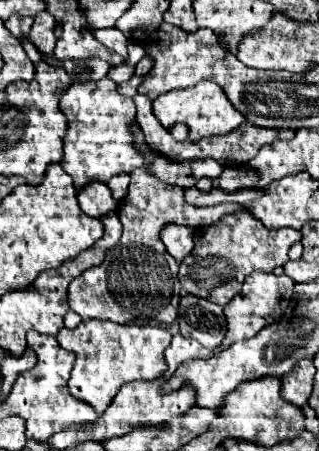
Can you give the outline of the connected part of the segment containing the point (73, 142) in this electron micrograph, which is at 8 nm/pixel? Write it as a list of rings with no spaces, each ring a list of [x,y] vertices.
[[[109,78],[75,84],[65,96],[61,96],[61,110],[67,116],[69,128],[63,138],[63,162],[61,168],[71,174],[75,188],[91,180],[107,182],[111,176],[121,172],[131,172],[137,166],[143,166],[145,160],[133,148],[133,136],[129,124],[135,120],[135,104],[131,98],[125,98],[117,92],[117,84]]]

